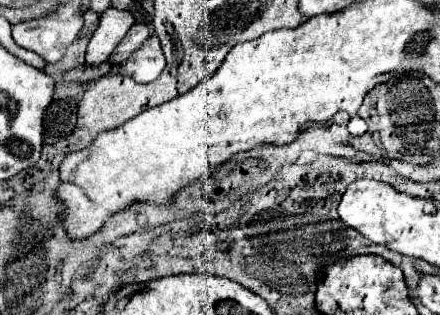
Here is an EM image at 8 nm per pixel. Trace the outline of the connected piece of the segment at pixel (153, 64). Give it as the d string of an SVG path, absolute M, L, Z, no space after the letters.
M150 35L150 39L132 55L132 59L126 61L124 73L138 83L150 83L162 73L164 65L166 61L160 49L160 41L154 35Z

